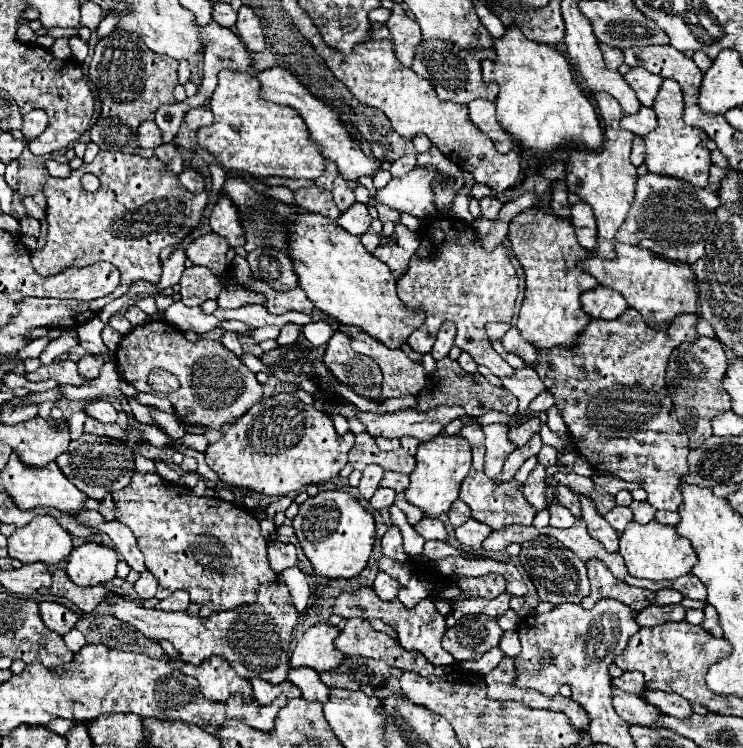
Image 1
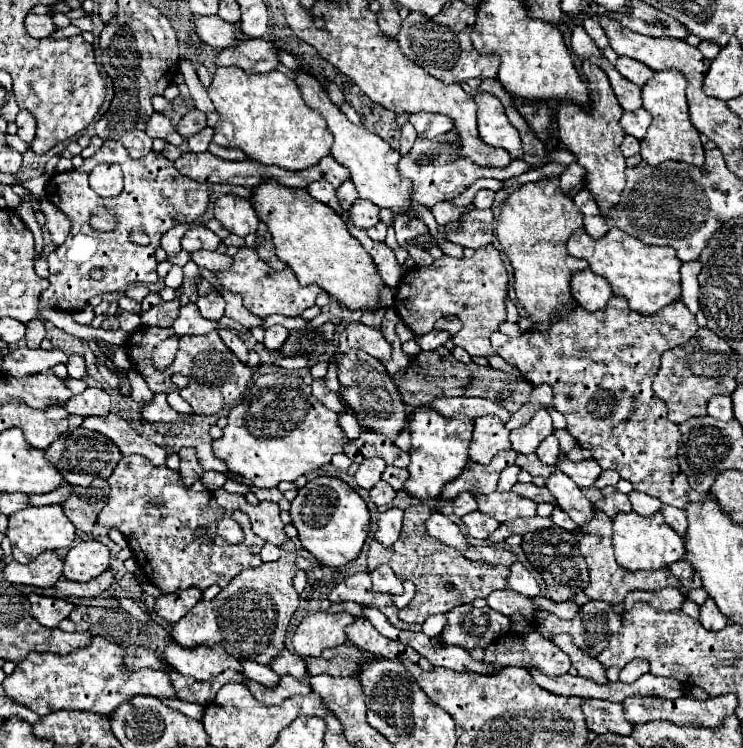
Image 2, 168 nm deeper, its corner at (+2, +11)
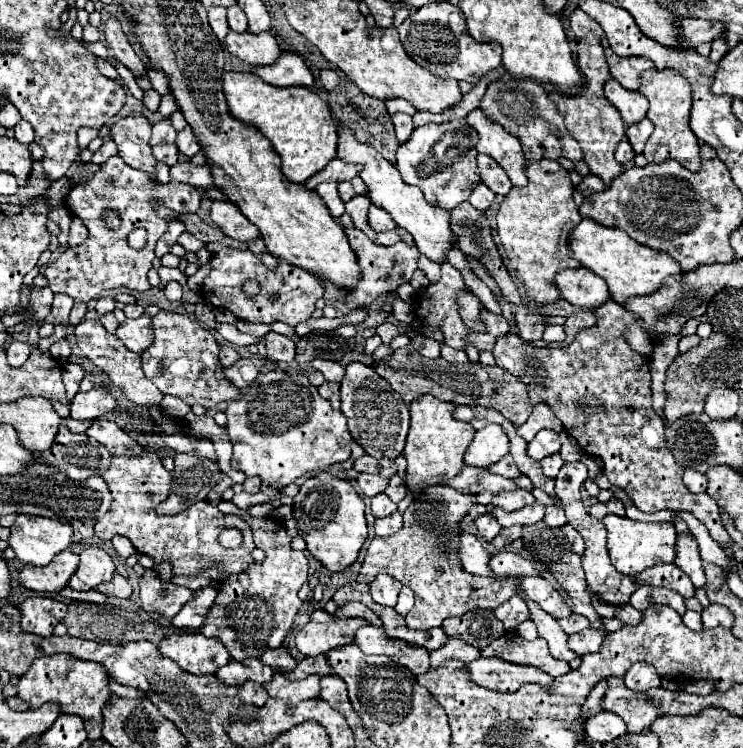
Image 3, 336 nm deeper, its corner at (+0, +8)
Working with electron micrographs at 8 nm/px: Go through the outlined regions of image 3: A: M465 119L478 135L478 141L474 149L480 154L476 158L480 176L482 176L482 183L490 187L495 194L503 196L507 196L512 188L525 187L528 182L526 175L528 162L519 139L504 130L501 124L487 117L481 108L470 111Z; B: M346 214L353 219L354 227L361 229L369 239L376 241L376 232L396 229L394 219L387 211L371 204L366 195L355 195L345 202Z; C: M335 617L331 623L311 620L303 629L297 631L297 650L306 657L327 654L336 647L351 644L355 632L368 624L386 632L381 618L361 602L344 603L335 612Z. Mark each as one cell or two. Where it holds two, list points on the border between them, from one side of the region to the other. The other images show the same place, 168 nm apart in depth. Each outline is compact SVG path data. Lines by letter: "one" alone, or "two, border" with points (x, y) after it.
A: two, border (480, 155), (491, 156), (505, 171), (512, 187)
B: two, border (371, 204), (367, 209), (367, 223), (376, 231)
C: two, border (336, 618), (358, 616), (364, 618), (368, 623)

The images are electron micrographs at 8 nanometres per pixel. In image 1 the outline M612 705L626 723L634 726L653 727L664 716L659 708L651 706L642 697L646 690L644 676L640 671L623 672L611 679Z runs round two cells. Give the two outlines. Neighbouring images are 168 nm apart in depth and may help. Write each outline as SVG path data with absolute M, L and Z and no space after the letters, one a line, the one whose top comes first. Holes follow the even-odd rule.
M640 671L623 672L620 677L611 679L611 686L617 687L620 691L626 691L642 696L646 690L644 676Z
M613 687L612 705L616 714L634 726L653 727L664 716L659 708L651 706L644 697L620 691L617 687Z

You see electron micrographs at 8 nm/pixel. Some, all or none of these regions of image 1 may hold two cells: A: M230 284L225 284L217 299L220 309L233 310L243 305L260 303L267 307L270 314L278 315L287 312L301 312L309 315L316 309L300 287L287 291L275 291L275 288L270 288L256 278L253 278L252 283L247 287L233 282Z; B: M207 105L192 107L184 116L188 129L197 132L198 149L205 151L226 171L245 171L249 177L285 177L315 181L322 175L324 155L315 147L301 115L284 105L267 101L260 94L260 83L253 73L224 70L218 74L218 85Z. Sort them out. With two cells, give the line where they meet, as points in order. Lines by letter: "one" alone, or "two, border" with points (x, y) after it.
A: two, border (246, 287), (259, 293), (264, 298), (263, 302)
B: two, border (209, 106), (213, 117), (212, 120), (209, 124), (201, 126), (197, 131)

